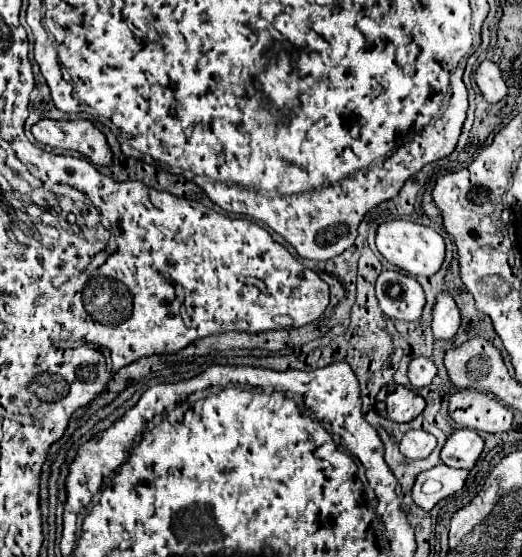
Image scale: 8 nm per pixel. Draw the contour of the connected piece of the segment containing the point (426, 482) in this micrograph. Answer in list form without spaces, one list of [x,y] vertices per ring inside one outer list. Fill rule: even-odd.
[[[437,464],[431,470],[421,472],[417,476],[413,486],[413,500],[417,506],[429,512],[439,500],[461,490],[465,480],[467,480],[467,470]]]

